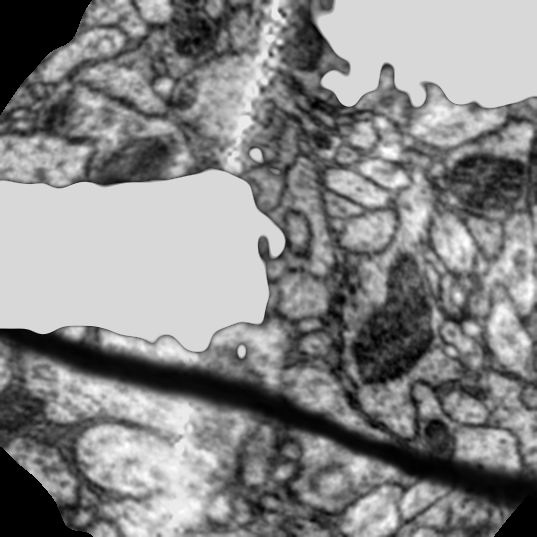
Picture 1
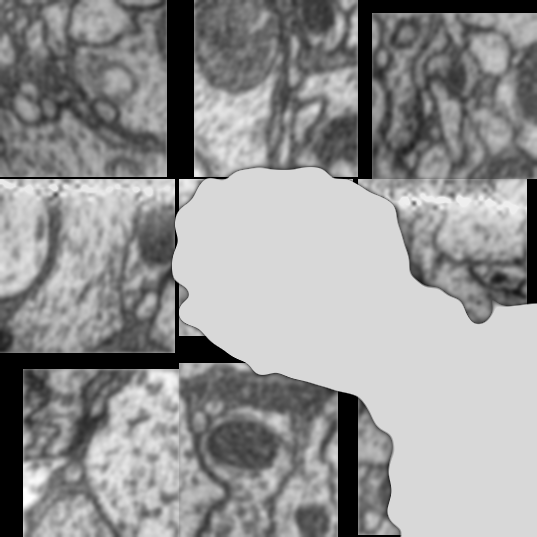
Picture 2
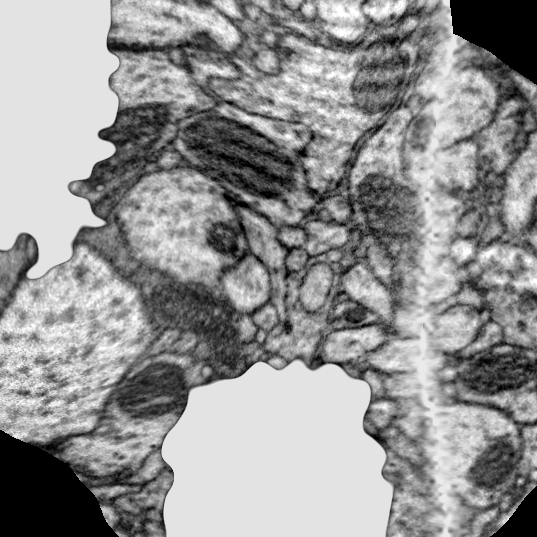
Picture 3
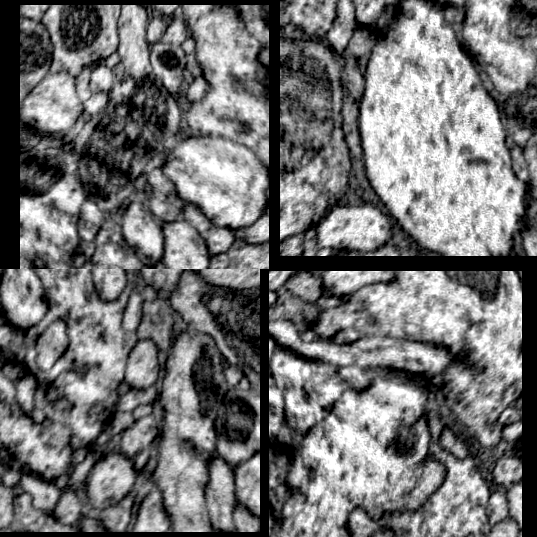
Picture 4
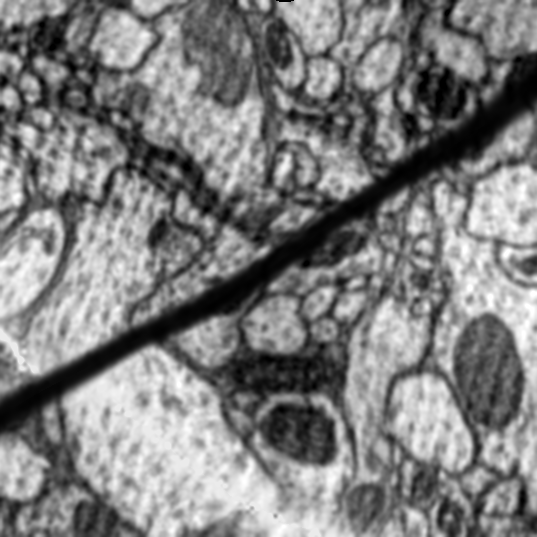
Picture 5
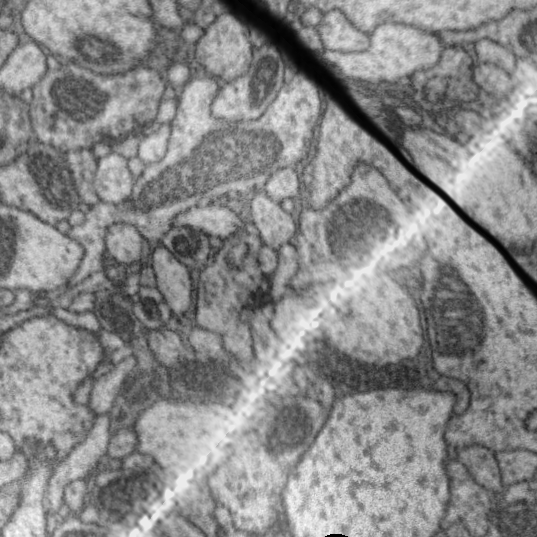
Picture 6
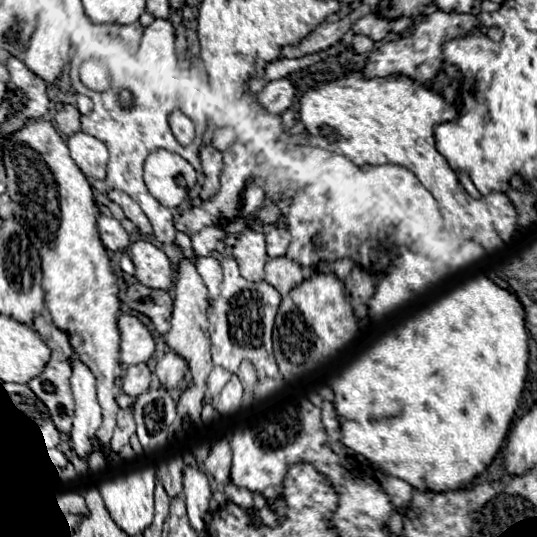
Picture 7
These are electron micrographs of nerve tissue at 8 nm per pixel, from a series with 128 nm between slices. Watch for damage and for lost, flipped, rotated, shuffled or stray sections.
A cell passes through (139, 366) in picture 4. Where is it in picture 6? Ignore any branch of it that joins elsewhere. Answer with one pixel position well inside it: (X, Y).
(114, 185)

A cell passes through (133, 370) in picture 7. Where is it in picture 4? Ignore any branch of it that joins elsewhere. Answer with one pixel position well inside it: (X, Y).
(176, 33)

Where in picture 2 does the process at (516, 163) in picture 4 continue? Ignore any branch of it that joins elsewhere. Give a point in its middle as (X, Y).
(199, 421)

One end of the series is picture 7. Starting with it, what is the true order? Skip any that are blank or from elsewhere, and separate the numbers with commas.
7, 4, 5, 2, 1, 3, 6

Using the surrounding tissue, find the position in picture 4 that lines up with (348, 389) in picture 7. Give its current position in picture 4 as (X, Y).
(493, 150)

